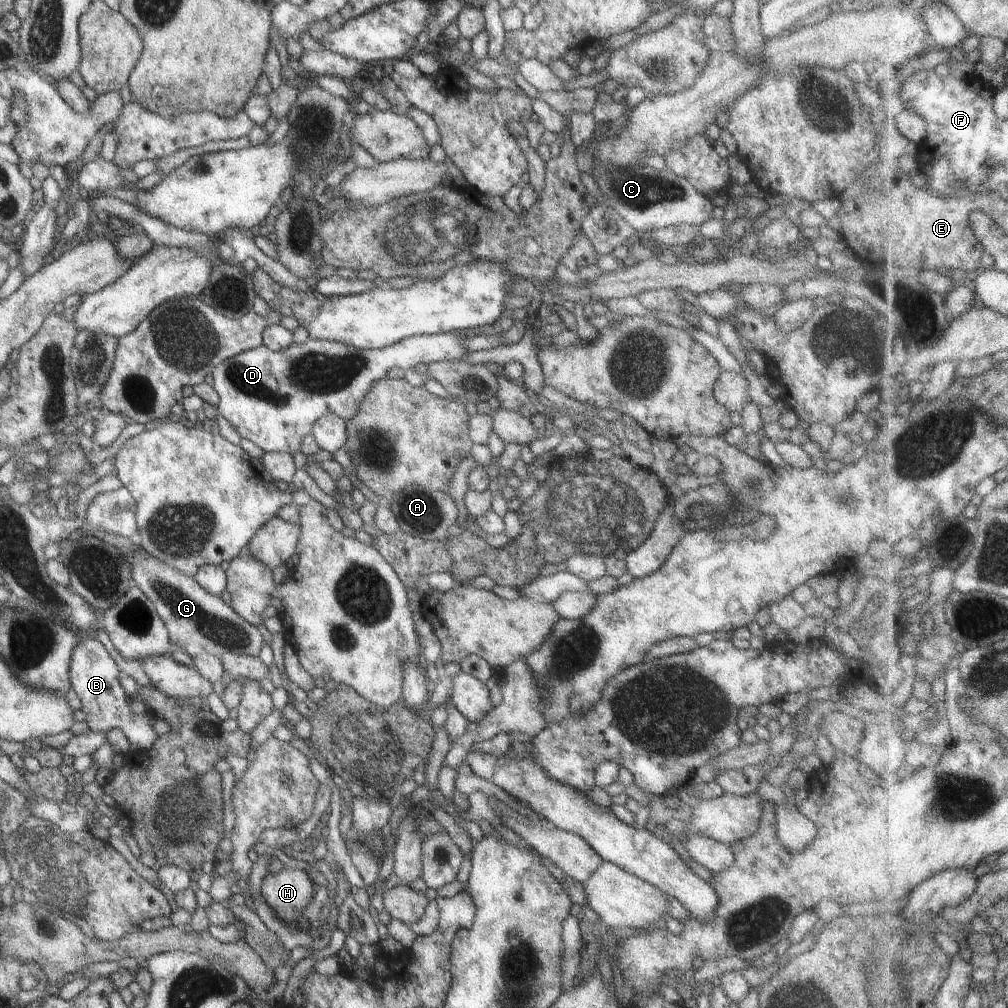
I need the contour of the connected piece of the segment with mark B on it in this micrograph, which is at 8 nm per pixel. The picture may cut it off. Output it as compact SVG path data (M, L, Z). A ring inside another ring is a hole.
M81 636L80 641L71 653L68 681L71 690L81 702L88 728L95 732L106 733L111 729L119 729L127 739L129 751L140 751L151 748L158 737L149 725L152 713L134 714L129 709L130 698L123 692L118 683L118 670L107 650L94 637Z

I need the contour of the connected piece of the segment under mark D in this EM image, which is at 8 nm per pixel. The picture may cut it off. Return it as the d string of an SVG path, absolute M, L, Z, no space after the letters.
M455 332L413 335L380 349L358 349L323 339L307 339L303 343L292 342L278 351L269 350L263 344L257 345L225 359L210 372L213 380L211 386L218 396L216 409L240 438L246 438L263 451L285 451L292 456L300 450L301 439L311 432L313 423L320 416L330 413L344 421L351 418L369 387L377 379L385 376L389 368L396 366L394 368L402 371L411 369L421 362L427 364L433 361L461 360L468 353L463 347L465 339L463 333Z

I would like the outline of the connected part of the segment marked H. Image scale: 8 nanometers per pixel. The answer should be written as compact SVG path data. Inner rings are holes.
M283 868L277 874L267 873L262 881L260 898L270 906L272 914L281 923L304 931L311 938L320 938L324 928L312 927L303 915L303 908L309 904L315 891L305 871Z

